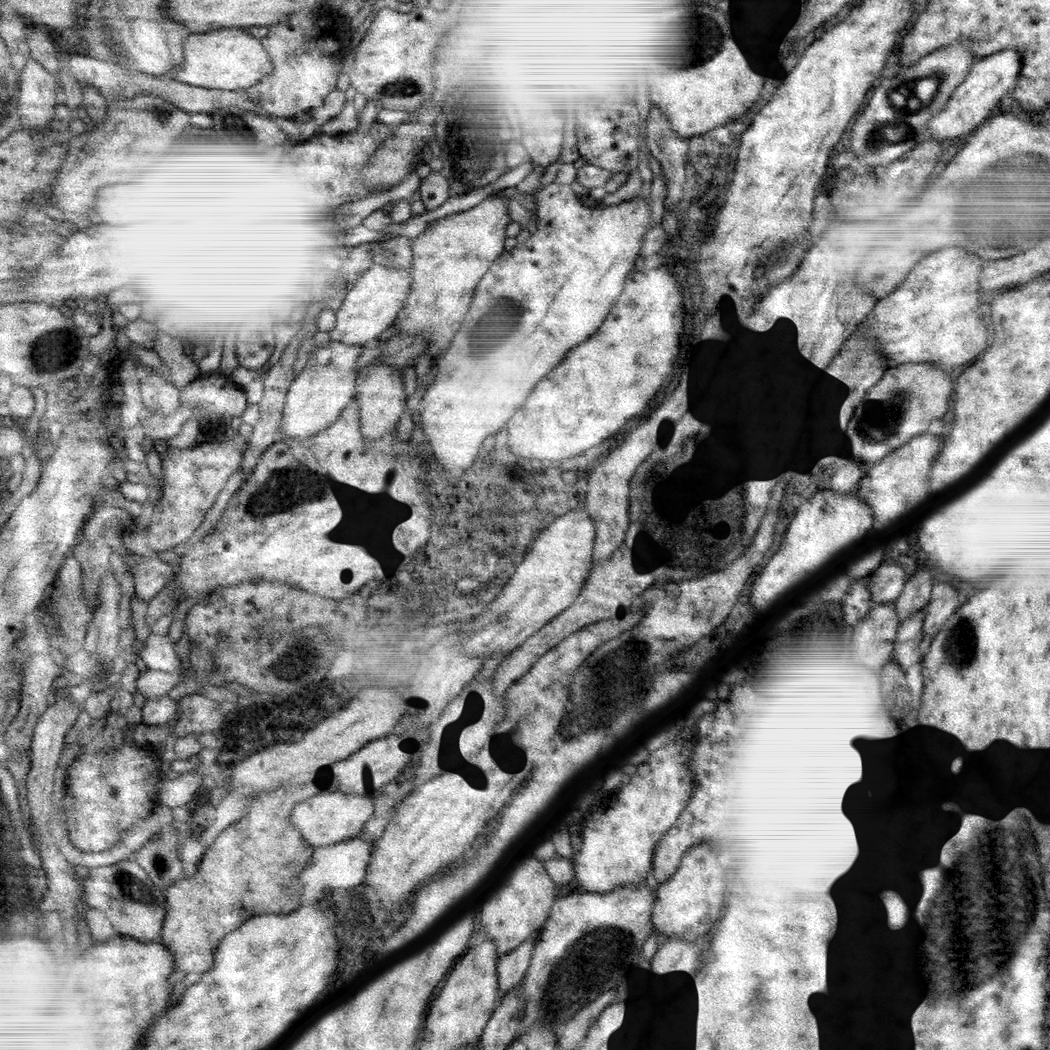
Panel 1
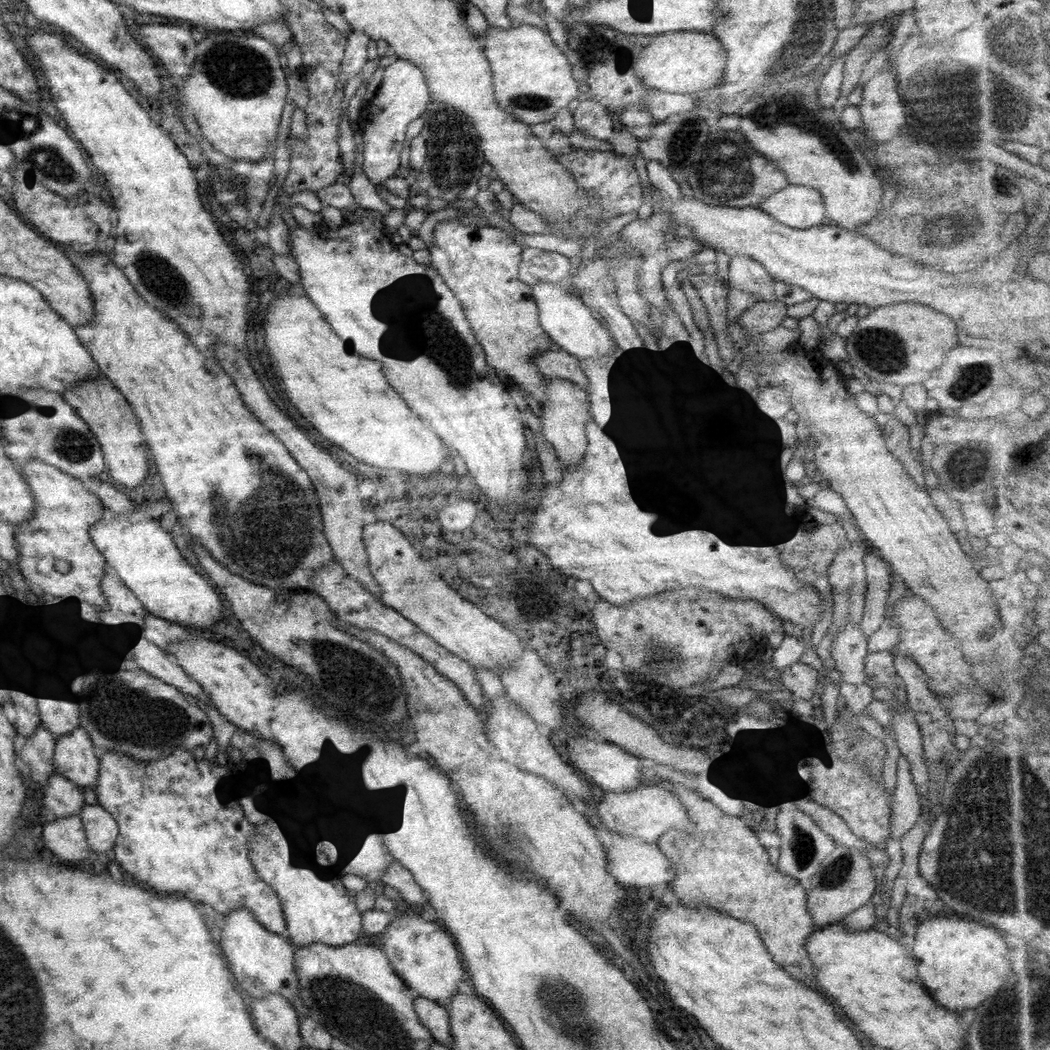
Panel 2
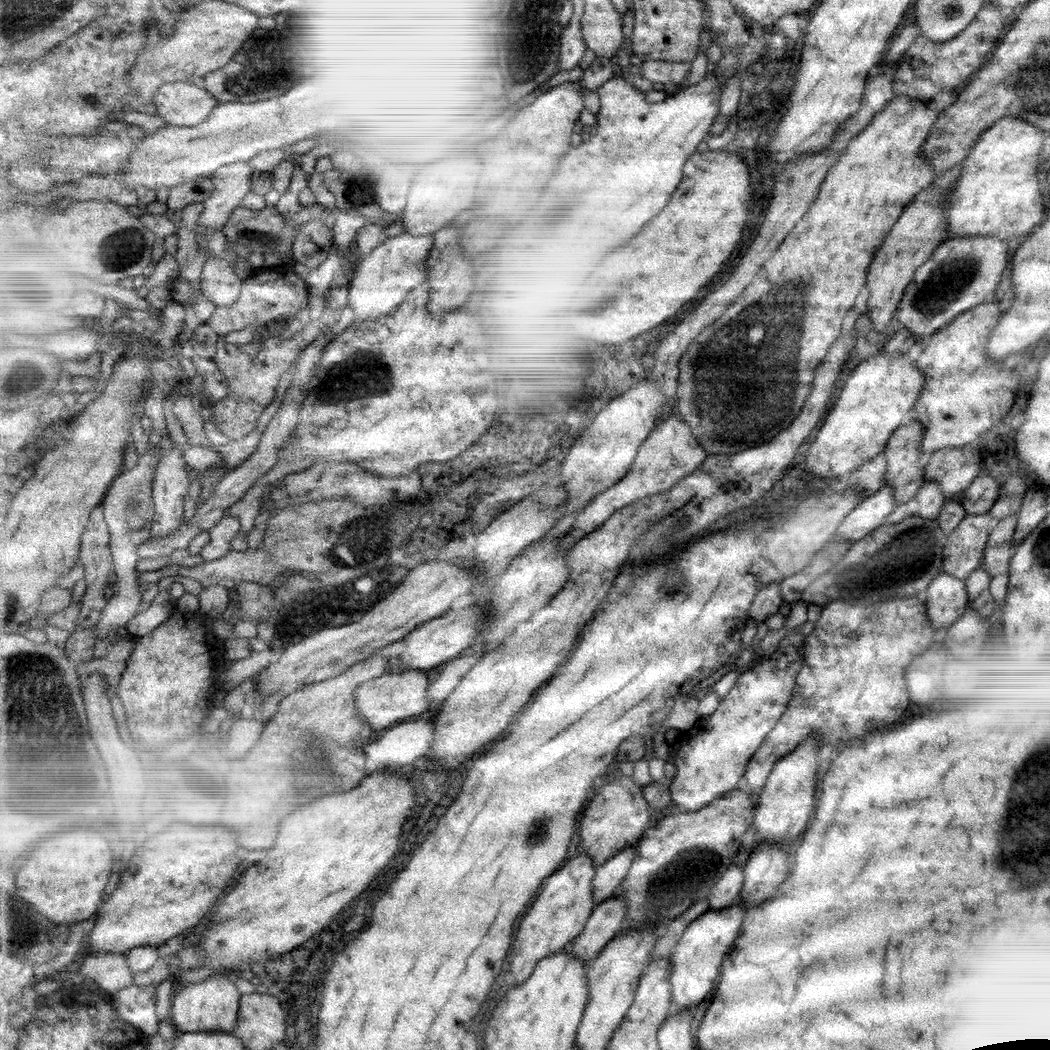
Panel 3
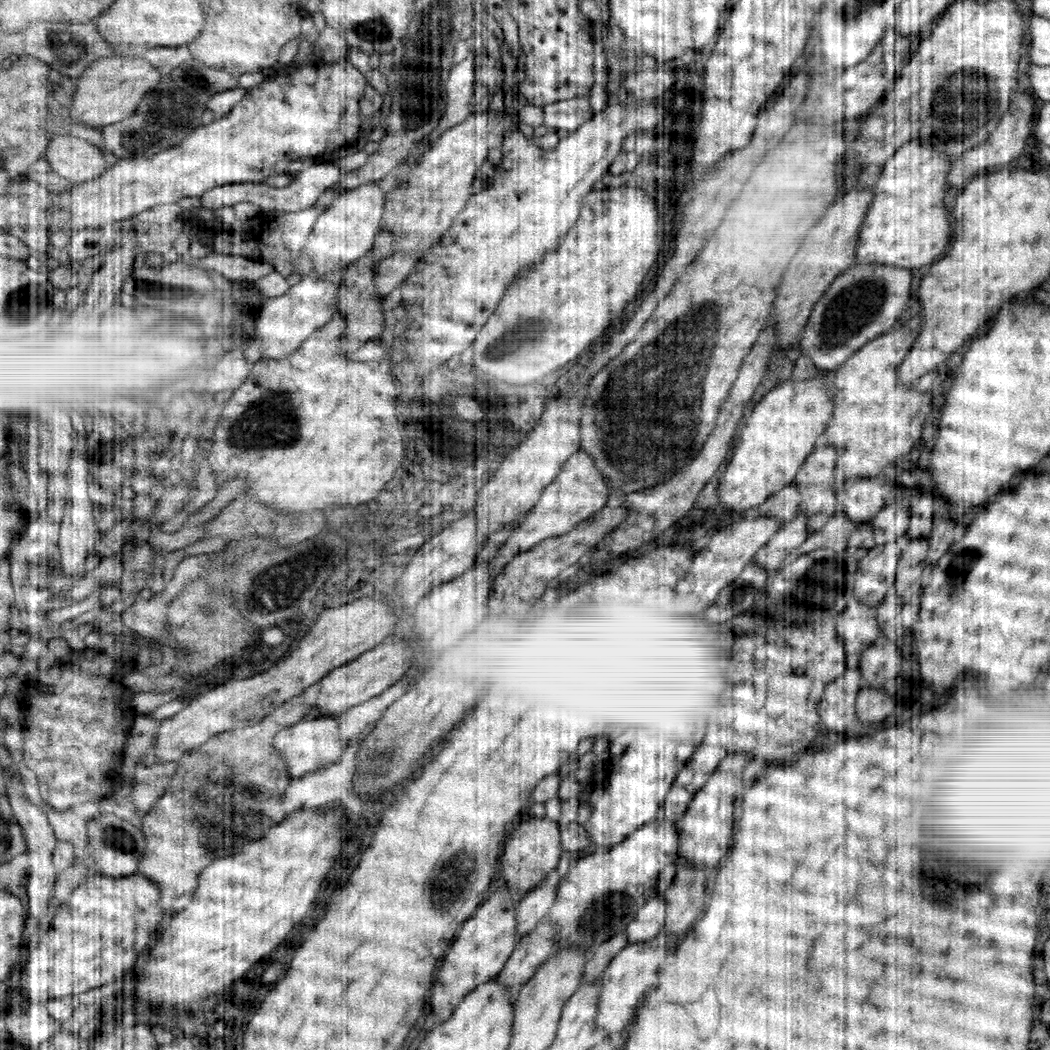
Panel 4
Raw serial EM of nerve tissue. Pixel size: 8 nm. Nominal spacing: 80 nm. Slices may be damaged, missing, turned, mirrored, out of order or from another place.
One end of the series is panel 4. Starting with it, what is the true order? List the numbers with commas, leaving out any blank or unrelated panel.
4, 3, 1, 2

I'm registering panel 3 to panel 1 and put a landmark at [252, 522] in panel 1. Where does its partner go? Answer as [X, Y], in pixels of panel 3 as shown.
[311, 415]

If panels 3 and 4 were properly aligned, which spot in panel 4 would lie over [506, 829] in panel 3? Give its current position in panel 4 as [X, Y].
[419, 876]

